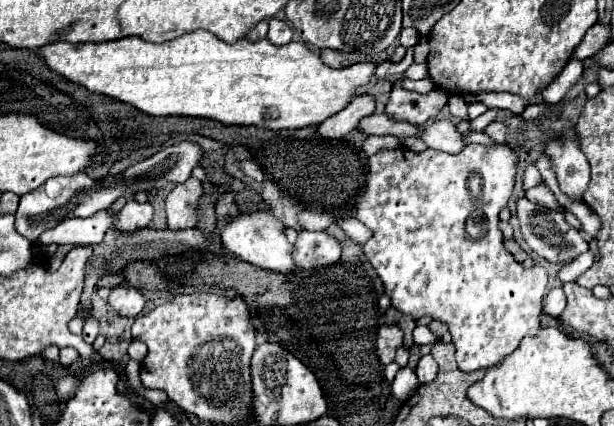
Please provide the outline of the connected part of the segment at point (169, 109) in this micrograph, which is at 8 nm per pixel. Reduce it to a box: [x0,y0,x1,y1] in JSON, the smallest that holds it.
[39,32,377,130]

